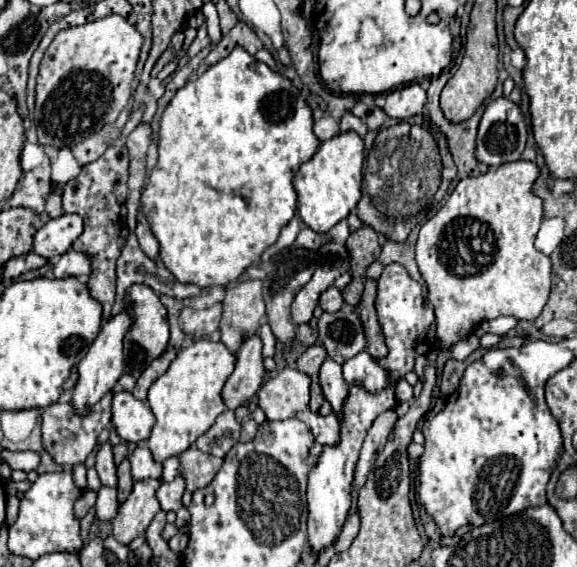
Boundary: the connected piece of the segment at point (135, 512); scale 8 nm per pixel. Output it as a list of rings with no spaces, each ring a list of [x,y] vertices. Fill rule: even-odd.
[[[139,480],[133,486],[129,498],[119,506],[119,514],[113,520],[113,536],[119,544],[129,544],[139,534],[145,534],[153,516],[159,512],[155,490],[159,480]]]

